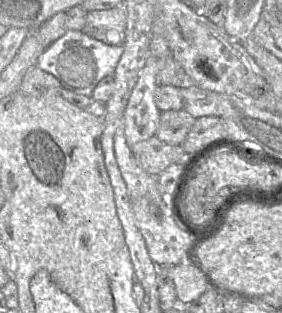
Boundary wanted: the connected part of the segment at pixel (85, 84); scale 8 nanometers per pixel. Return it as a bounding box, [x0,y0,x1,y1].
[36,30,122,97]

